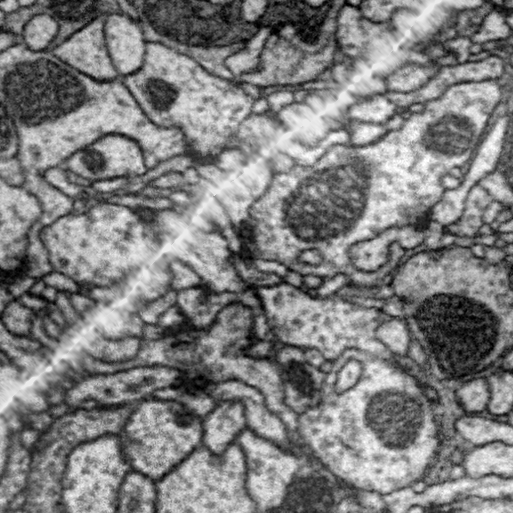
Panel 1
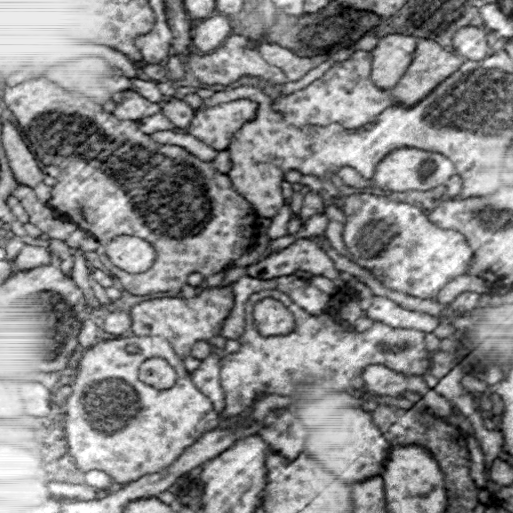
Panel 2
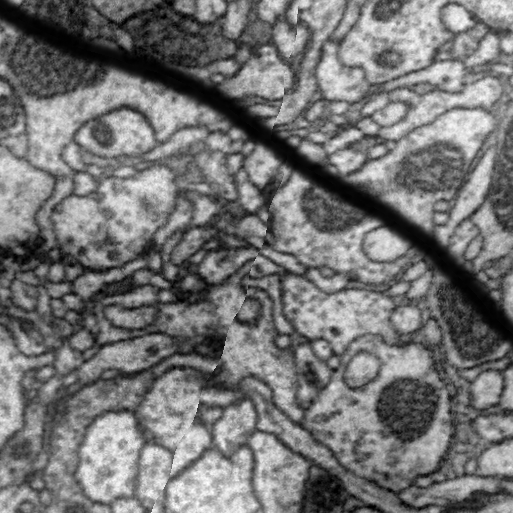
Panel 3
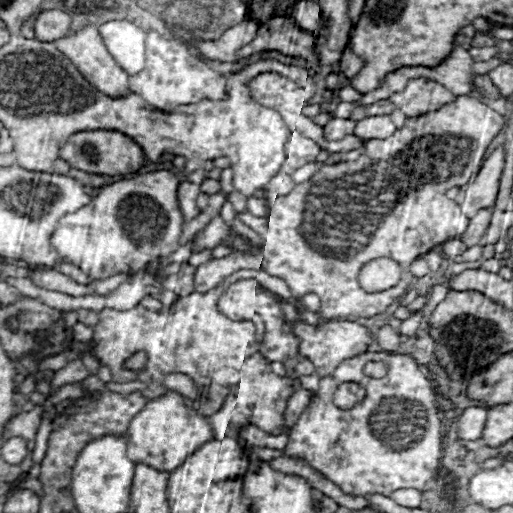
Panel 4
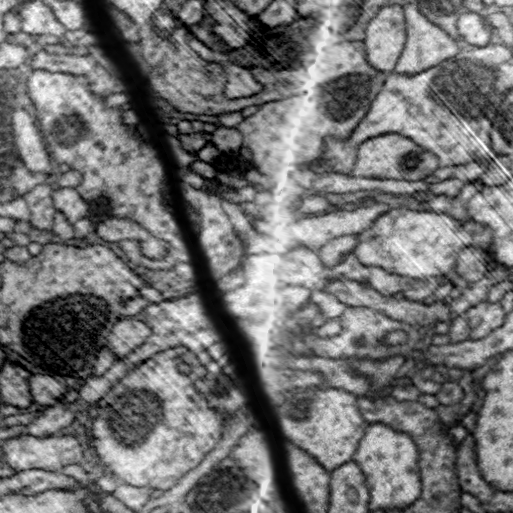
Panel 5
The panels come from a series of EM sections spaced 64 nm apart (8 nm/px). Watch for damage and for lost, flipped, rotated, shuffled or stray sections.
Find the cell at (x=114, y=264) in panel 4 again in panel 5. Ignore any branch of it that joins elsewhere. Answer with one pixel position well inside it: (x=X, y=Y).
(x=422, y=245)

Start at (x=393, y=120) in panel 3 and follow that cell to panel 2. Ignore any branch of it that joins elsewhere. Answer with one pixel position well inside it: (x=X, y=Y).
(x=118, y=83)

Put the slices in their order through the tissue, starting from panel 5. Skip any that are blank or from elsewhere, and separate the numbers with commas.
5, 1, 3, 2, 4

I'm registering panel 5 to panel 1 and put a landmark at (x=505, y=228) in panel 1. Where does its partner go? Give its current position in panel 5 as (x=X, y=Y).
(x=8, y=229)

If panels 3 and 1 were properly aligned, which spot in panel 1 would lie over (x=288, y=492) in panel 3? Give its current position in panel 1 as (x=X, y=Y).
(x=279, y=494)

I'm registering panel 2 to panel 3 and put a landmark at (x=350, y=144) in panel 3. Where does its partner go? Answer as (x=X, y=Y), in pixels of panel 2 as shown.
(x=144, y=107)

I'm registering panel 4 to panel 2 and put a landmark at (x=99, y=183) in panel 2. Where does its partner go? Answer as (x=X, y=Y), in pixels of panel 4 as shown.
(x=408, y=203)

